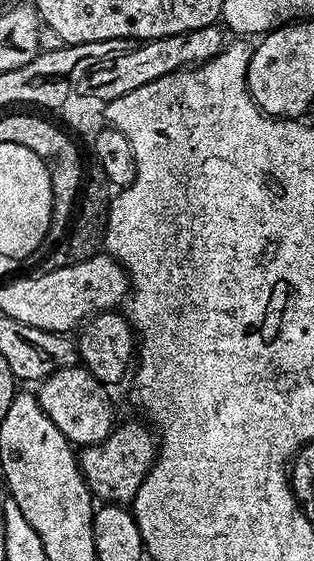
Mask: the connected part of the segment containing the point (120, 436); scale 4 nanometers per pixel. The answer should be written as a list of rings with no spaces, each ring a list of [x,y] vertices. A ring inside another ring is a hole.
[[[136,422],[117,425],[105,442],[85,446],[79,451],[80,474],[93,499],[101,498],[99,501],[104,504],[131,503],[154,461],[153,455],[148,455],[148,449],[154,446],[154,434],[147,425],[144,426]]]

